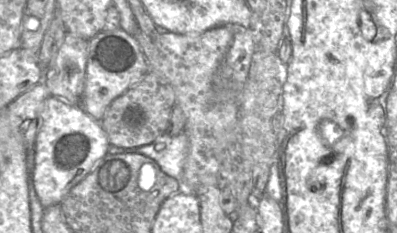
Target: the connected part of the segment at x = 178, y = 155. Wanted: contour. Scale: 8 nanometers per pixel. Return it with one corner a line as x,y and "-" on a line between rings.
185,131
175,136
163,133
148,145
128,149
130,150
127,153
141,154
153,159
165,174
180,180
189,142

